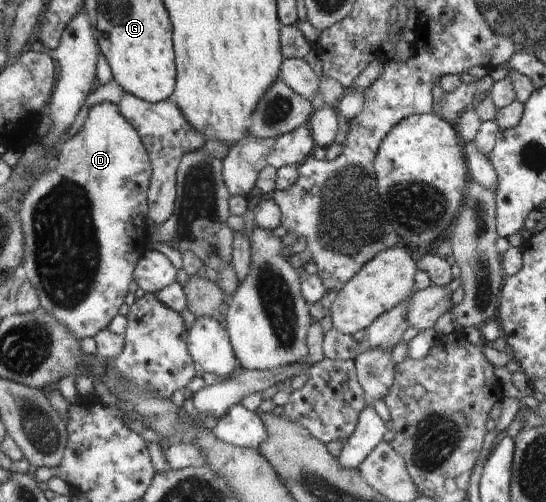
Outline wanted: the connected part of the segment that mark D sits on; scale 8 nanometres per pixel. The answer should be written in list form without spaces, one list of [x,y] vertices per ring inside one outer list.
[[[103,101],[89,108],[80,132],[61,146],[50,172],[32,183],[21,200],[18,212],[23,232],[20,276],[34,285],[40,308],[79,340],[86,336],[92,338],[107,329],[118,315],[119,306],[129,292],[133,270],[151,244],[145,223],[151,174],[149,156],[136,129],[122,116],[116,103]]]

